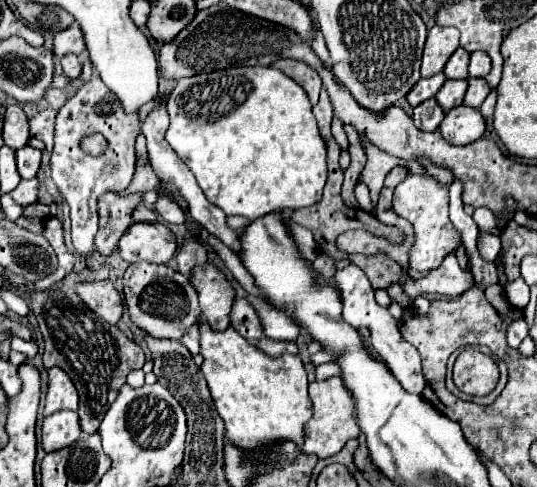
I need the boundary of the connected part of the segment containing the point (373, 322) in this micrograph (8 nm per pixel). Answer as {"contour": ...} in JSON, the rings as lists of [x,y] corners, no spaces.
{"contour":[[[350,264],[342,270],[338,270],[334,274],[334,278],[330,280],[330,284],[340,292],[344,322],[348,322],[350,326],[366,326],[370,330],[370,342],[372,342],[374,350],[386,360],[390,372],[396,376],[396,380],[402,384],[402,388],[410,394],[422,394],[424,376],[422,376],[422,366],[420,366],[420,354],[416,352],[416,348],[412,348],[412,344],[408,344],[402,338],[402,334],[398,330],[398,322],[390,316],[390,312],[374,300],[374,290],[368,284],[368,278],[364,276],[364,272],[358,266]]]}

